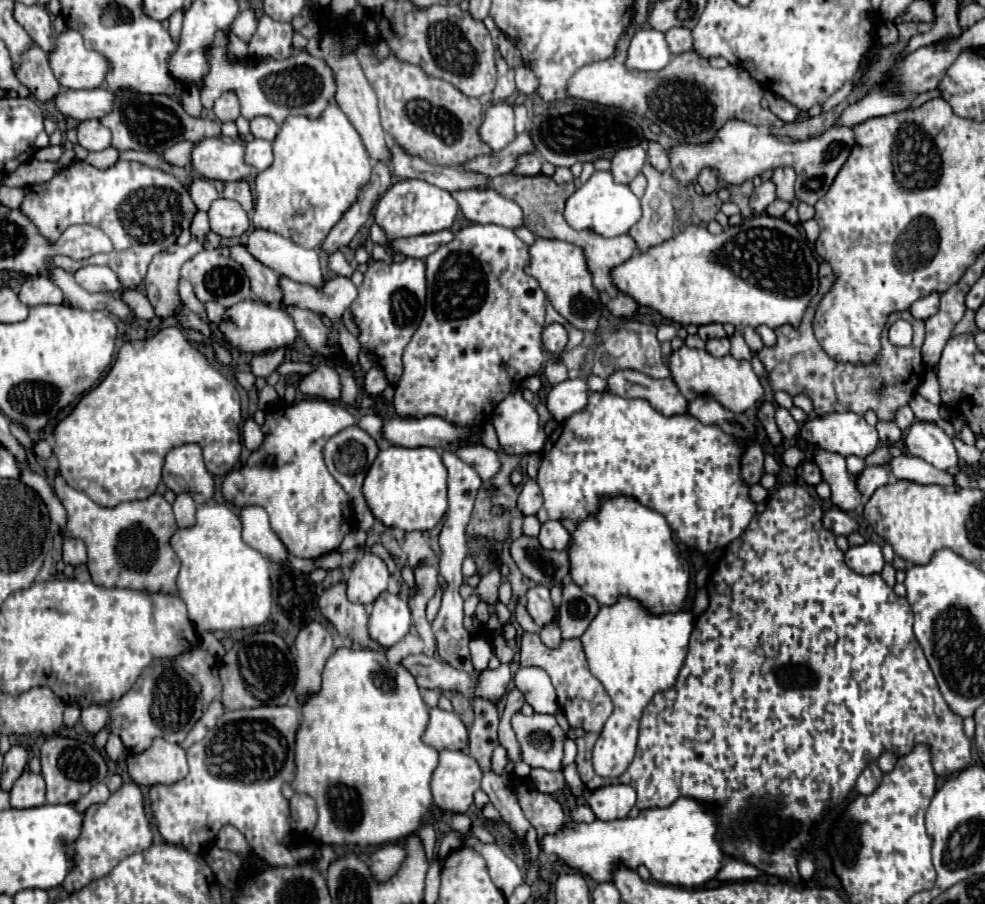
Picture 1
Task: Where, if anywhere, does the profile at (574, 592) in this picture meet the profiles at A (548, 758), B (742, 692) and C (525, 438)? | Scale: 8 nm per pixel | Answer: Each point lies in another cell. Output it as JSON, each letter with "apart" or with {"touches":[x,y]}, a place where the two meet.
{"A":"apart","B":{"touches":[571,638]},"C":"apart"}

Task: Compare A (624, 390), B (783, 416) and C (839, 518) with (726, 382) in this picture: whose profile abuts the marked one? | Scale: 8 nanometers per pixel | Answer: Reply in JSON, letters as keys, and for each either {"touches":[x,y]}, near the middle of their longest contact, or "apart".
{"A":{"touches":[678,389]},"B":"apart","C":"apart"}

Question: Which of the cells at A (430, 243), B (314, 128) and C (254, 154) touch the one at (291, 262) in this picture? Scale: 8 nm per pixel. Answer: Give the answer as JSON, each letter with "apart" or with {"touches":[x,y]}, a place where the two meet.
{"A":"apart","B":{"touches":[287,237]},"C":"apart"}

